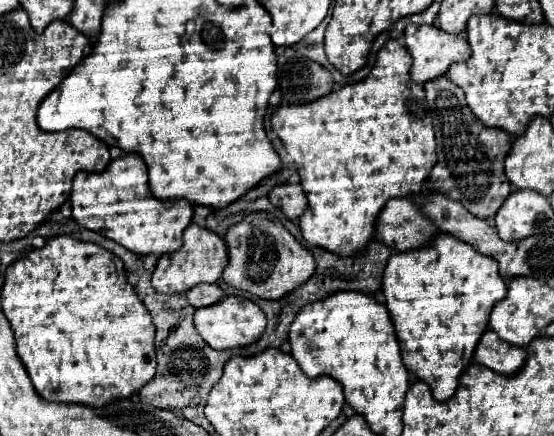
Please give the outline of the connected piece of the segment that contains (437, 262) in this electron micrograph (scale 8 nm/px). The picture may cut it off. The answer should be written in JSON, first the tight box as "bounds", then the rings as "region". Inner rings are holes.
{"bounds":[383,234,507,400],"region":[[[439,234],[439,242],[435,242],[435,246],[427,246],[427,250],[399,252],[389,258],[383,274],[383,294],[387,298],[387,310],[395,326],[399,346],[403,346],[403,362],[407,370],[431,388],[435,400],[449,400],[459,386],[459,374],[463,374],[473,360],[479,338],[489,328],[489,314],[493,306],[507,296],[507,282],[501,278],[495,262],[491,262],[491,258],[483,258],[483,254],[479,254],[473,246],[467,246],[451,234]]]}

